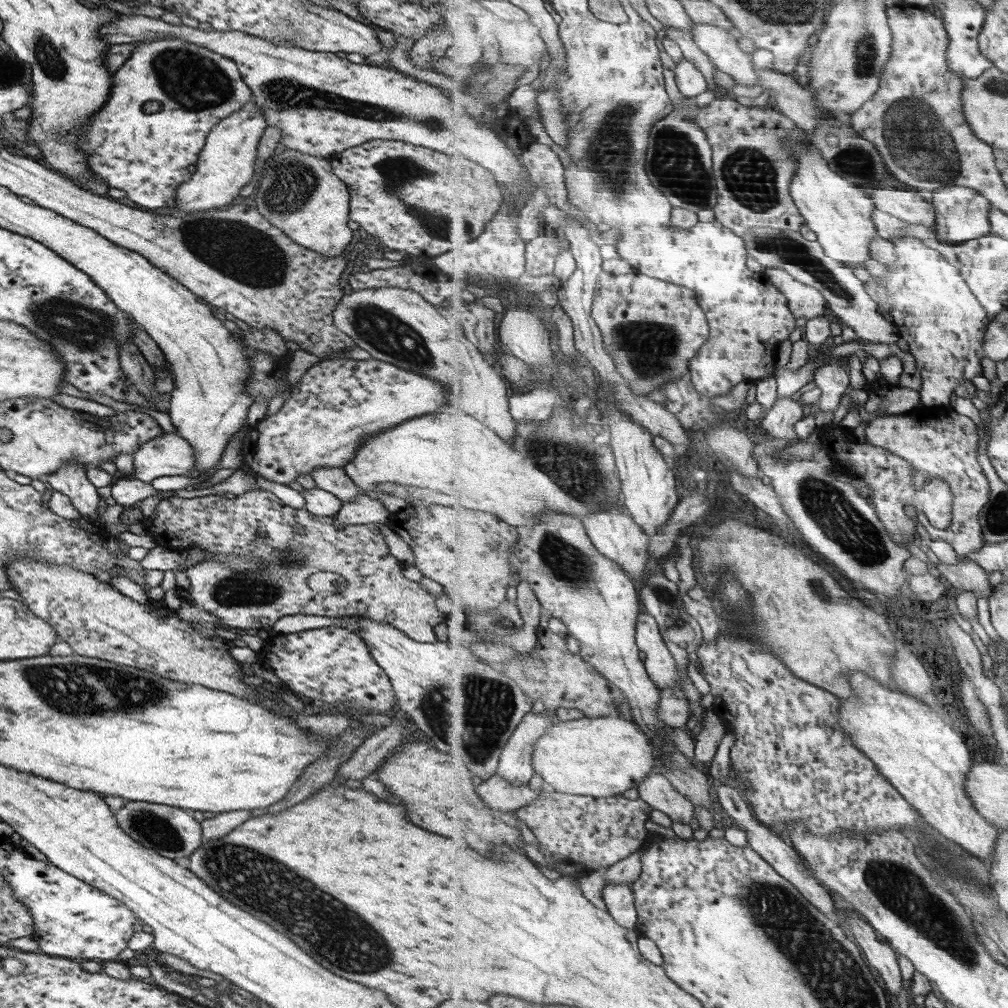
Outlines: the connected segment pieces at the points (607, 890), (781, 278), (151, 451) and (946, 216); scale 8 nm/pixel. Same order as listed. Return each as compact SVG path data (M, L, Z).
M609 883L604 887L605 906L611 916L621 925L630 929L638 926L638 906L635 904L635 889L632 883Z
M781 267L771 268L765 275L769 282L786 294L788 305L797 318L809 320L828 314L827 300L818 288L799 282Z
M162 432L132 452L133 478L148 483L159 476L186 475L194 470L195 455L179 434Z
M949 185L931 192L931 205L935 210L935 239L950 243L964 243L992 234L990 219L994 207L978 190L964 186Z

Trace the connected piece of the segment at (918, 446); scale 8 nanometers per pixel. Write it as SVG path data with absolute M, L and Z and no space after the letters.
M919 404L902 415L877 417L865 428L865 440L908 460L915 468L915 490L923 490L927 481L943 479L953 491L953 517L947 529L938 529L924 515L917 516L932 541L944 540L953 545L959 556L977 553L988 544L979 521L979 513L991 499L991 482L979 462L980 428L971 418L958 414L951 405L927 407Z

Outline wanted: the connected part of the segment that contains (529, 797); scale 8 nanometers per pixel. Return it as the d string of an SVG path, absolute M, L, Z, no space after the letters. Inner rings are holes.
M496 775L479 784L477 792L491 808L516 812L537 800L544 789L535 791L528 785L514 785Z

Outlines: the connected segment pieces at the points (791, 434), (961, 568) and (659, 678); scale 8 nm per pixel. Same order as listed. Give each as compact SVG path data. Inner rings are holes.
M779 396L775 406L767 410L761 419L761 424L770 437L797 440L800 436L795 430L795 425L800 420L803 420L803 408L799 400Z
M961 560L955 565L940 563L937 568L957 591L968 590L983 598L988 598L994 593L990 572L975 561Z
M652 614L639 615L636 637L639 648L645 654L644 661L651 678L660 688L678 688L680 672L676 658Z

